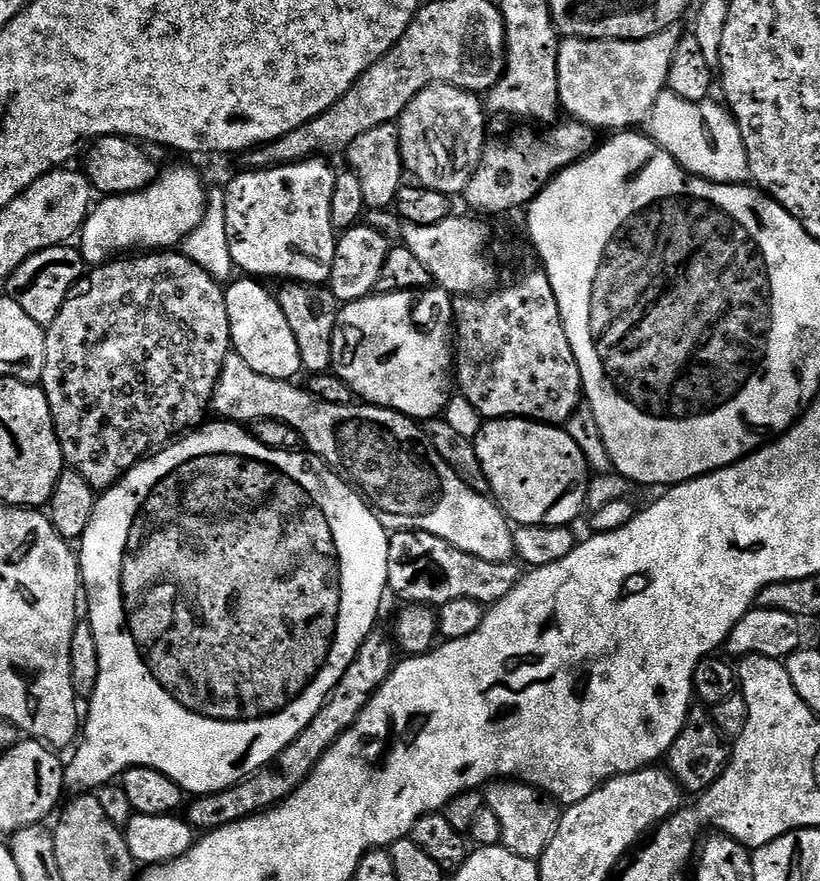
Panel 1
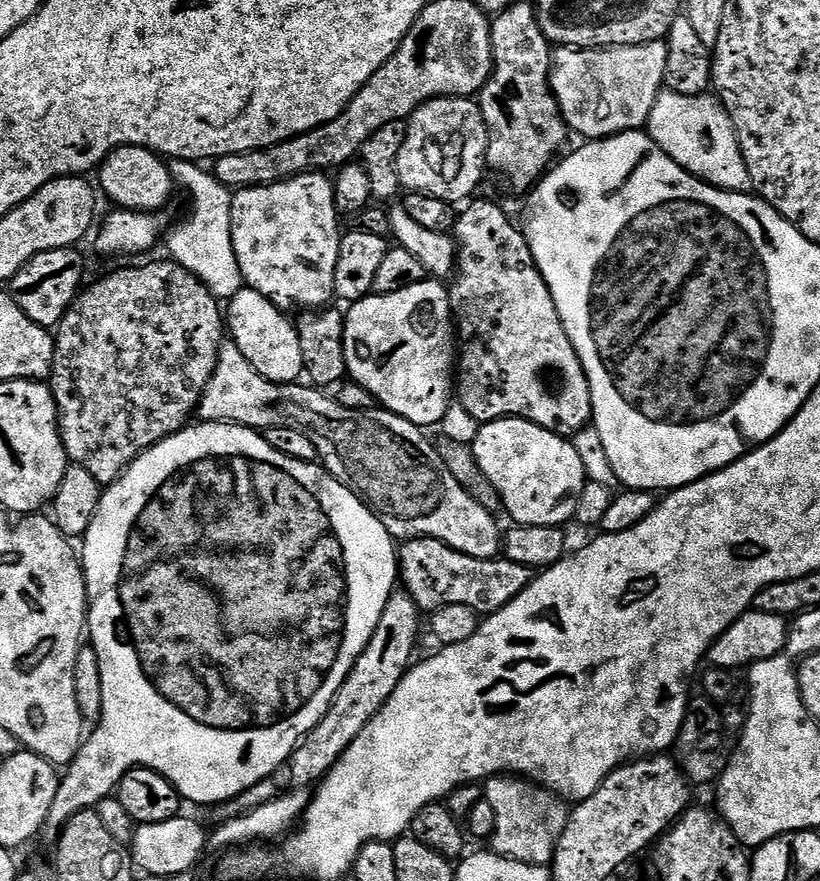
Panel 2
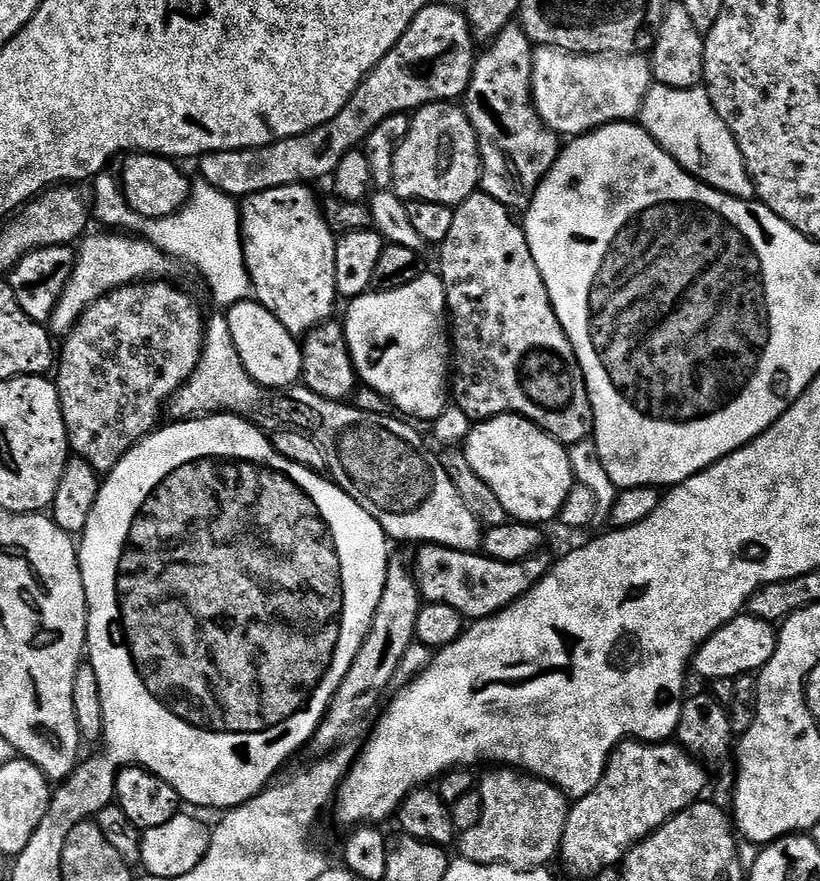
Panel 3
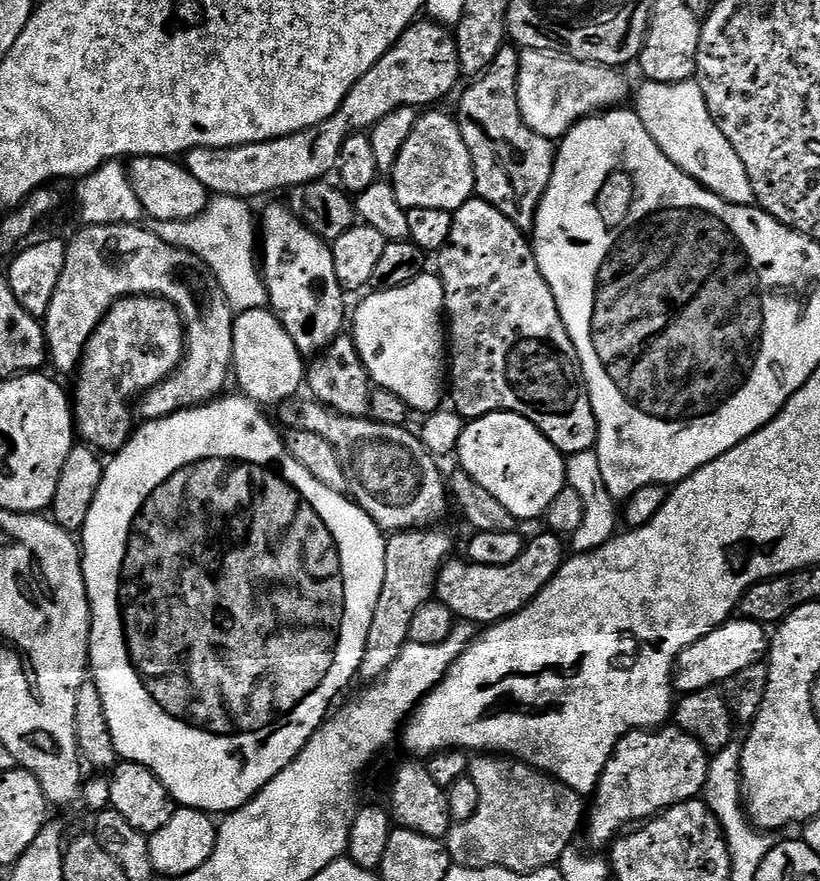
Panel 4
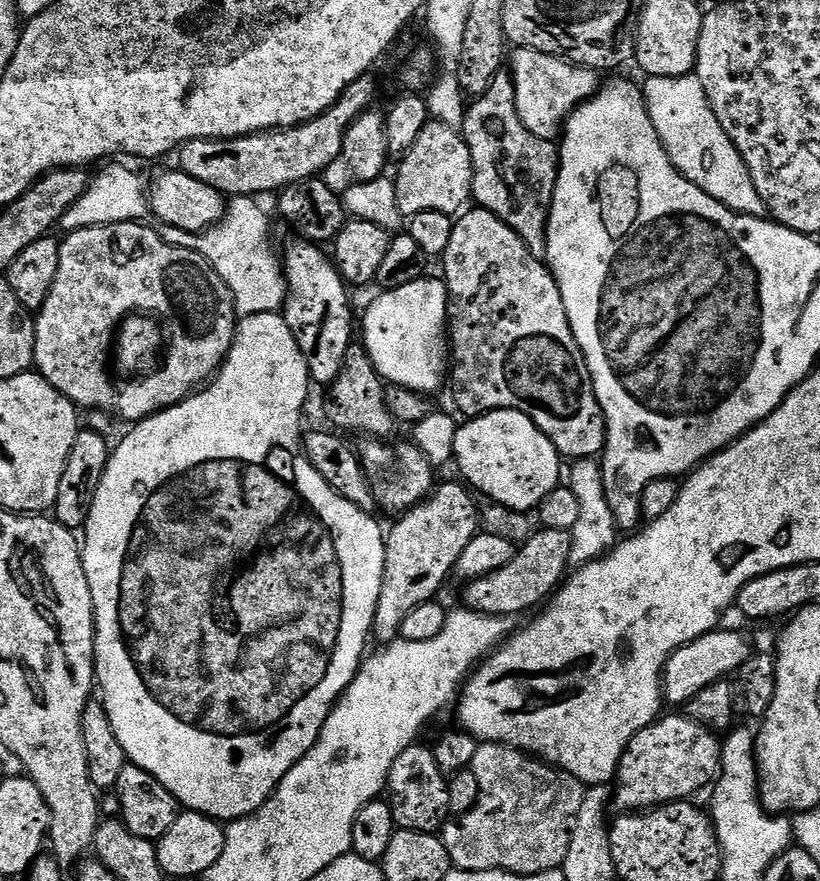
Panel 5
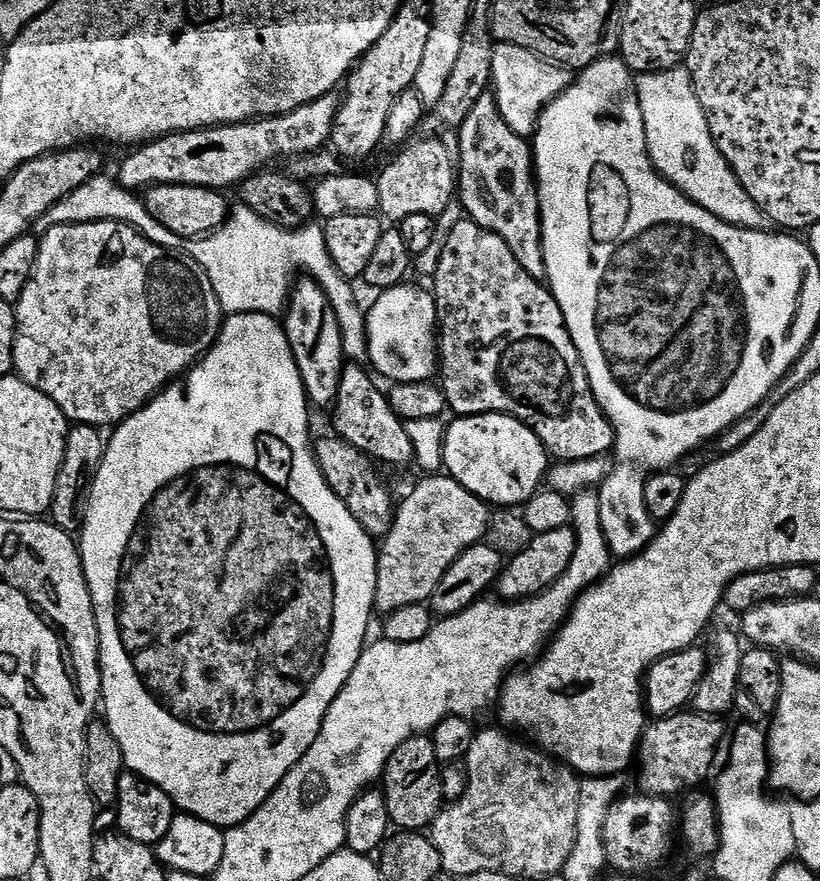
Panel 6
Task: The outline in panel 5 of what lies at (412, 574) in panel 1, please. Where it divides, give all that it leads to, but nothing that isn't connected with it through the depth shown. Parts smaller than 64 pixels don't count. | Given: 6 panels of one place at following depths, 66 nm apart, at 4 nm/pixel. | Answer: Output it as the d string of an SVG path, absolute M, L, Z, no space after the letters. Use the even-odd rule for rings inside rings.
M540 528L532 537L515 549L514 555L502 570L494 570L477 580L467 581L463 603L473 612L487 616L516 618L519 612L539 609L560 587L569 571L572 533ZM565 571L565 572L564 572ZM532 608L532 609L531 609Z

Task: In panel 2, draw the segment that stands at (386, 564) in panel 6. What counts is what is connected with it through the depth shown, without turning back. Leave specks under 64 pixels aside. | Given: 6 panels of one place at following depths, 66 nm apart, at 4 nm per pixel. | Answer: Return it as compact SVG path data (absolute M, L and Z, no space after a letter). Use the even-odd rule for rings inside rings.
M403 590L393 591L392 597L382 610L382 618L378 618L378 626L370 638L370 642L362 650L362 654L354 662L350 674L338 686L326 714L296 745L296 748L262 782L250 786L242 794L230 798L221 804L213 804L207 809L213 825L219 826L228 820L244 816L266 802L274 802L278 797L289 792L304 792L320 783L328 771L336 764L340 755L348 748L350 742L362 732L374 718L374 714L388 700L390 694L402 682L404 673L413 663L412 651L416 648L416 635L422 632L422 610ZM421 616L421 620L420 620ZM309 787L309 788L308 788Z

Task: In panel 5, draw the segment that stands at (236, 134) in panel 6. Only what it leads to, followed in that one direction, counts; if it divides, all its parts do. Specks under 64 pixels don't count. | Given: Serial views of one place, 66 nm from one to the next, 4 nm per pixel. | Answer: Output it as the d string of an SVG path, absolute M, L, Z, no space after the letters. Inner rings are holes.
M371 75L359 76L320 116L293 128L271 128L269 132L255 132L233 140L191 140L181 144L175 153L179 171L206 182L225 198L251 196L260 198L263 192L279 193L292 183L319 177L342 156L342 142L349 126L361 112L373 107L376 84Z

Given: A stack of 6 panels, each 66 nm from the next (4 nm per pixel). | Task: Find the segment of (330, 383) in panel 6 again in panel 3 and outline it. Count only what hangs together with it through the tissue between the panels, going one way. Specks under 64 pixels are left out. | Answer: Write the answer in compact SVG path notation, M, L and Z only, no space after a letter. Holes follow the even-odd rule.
M307 184L278 186L253 196L243 197L240 204L240 237L244 240L244 261L252 279L252 291L257 304L260 304L292 336L303 338L308 331L333 319L338 301L336 291L336 242L338 236L332 232L324 217L321 201L316 201L313 189Z

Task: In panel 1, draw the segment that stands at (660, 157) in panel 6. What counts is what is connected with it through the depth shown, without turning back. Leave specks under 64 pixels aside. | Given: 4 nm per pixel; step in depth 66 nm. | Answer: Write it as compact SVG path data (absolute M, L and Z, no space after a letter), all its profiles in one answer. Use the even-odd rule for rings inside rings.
M667 90L660 93L646 121L647 135L678 161L691 176L701 176L714 184L742 184L749 179L748 151L742 142L740 127L727 107L712 104L711 99L702 103L686 102L678 94Z

